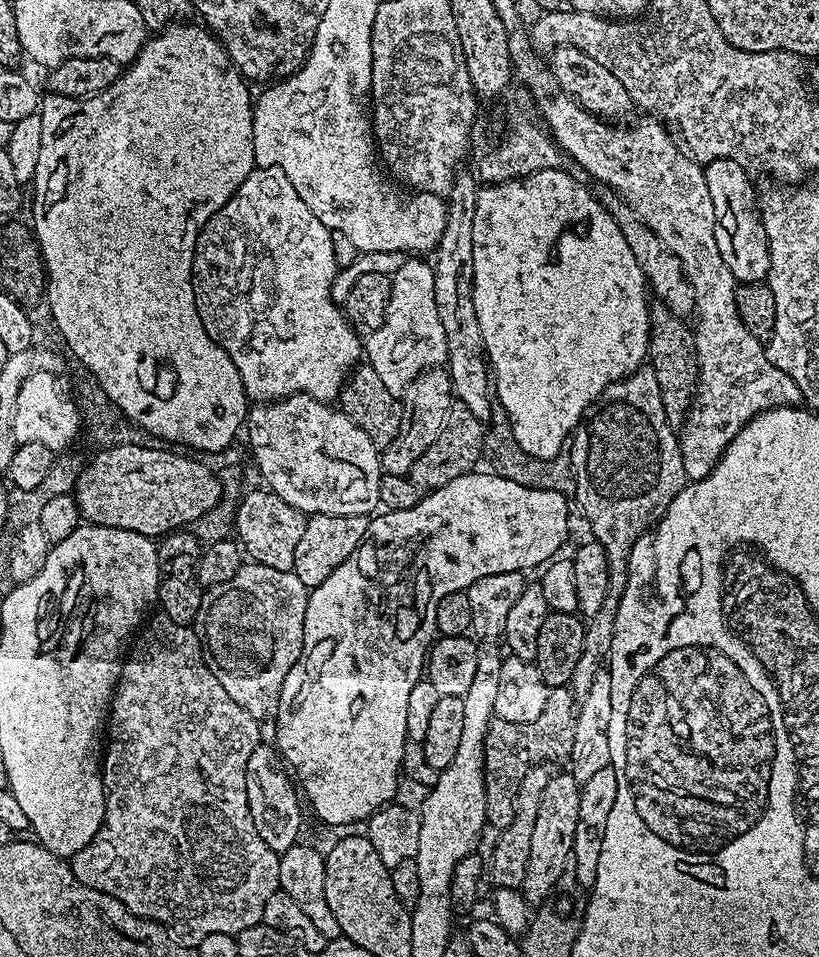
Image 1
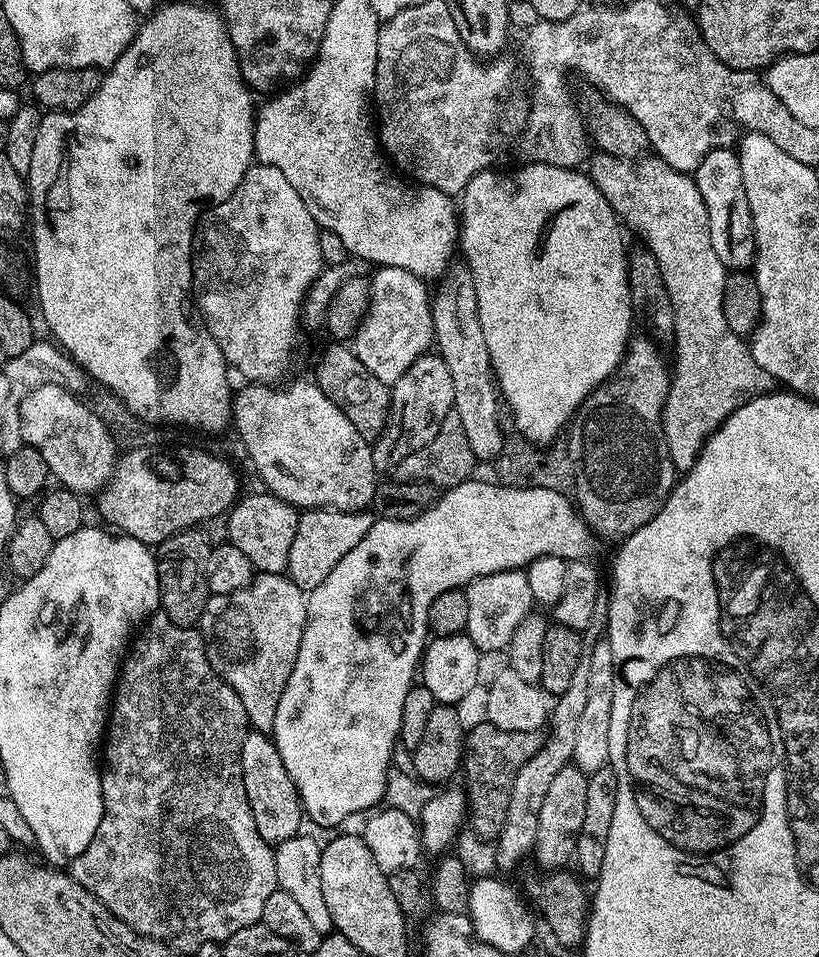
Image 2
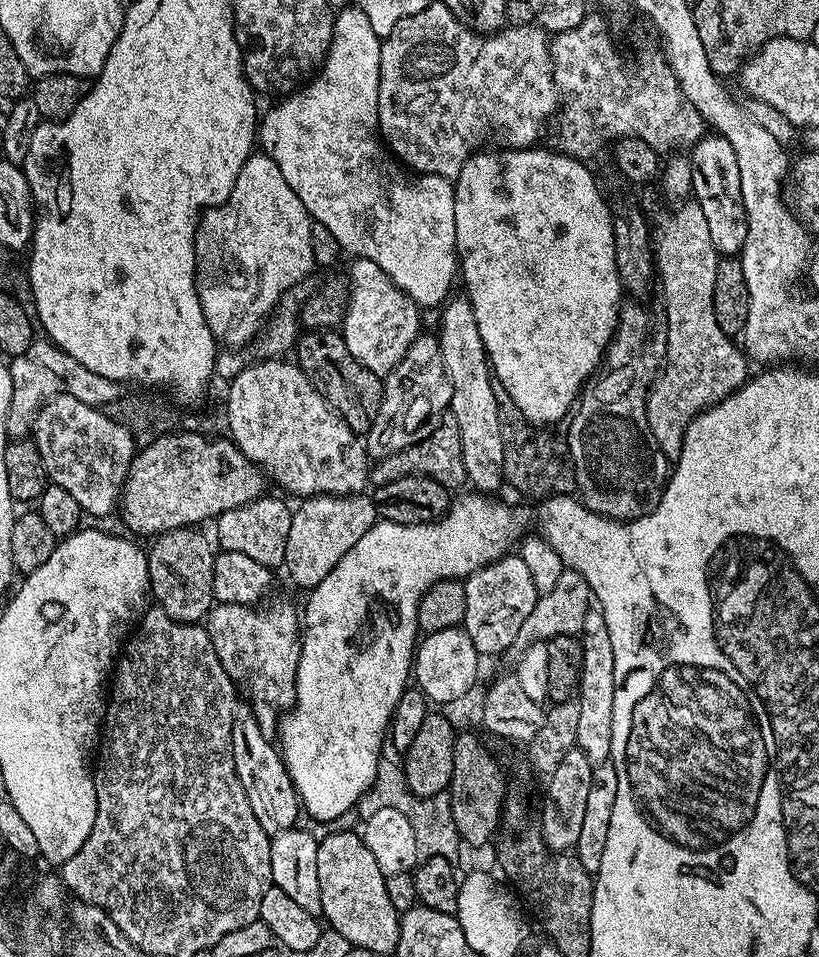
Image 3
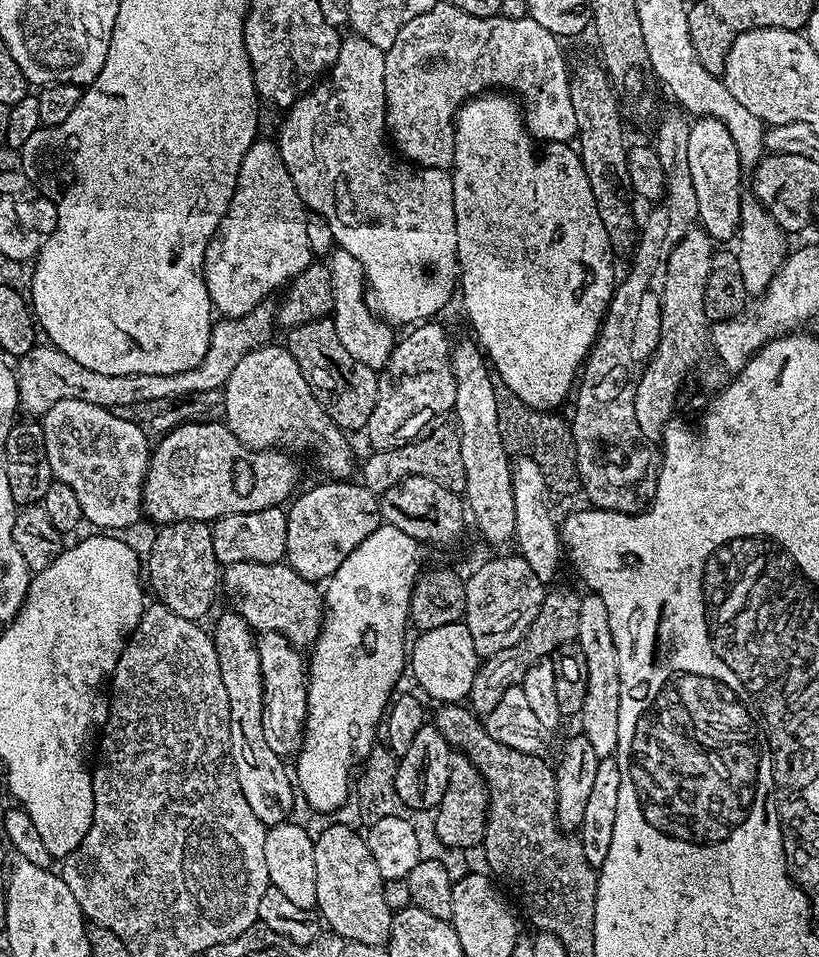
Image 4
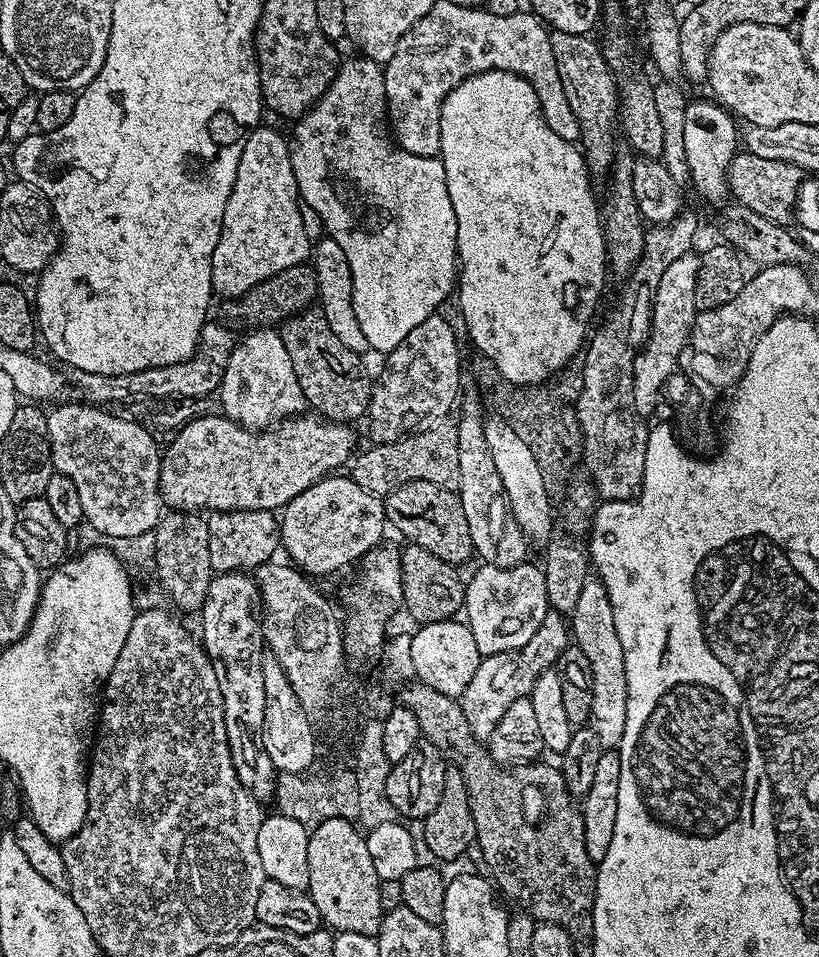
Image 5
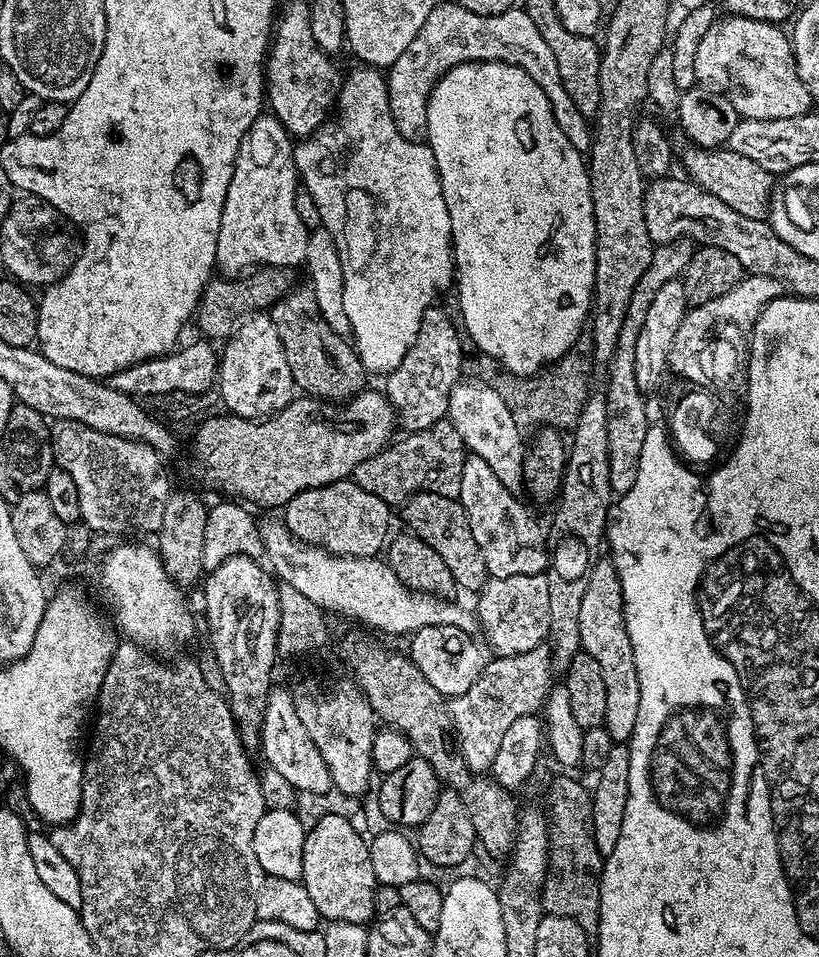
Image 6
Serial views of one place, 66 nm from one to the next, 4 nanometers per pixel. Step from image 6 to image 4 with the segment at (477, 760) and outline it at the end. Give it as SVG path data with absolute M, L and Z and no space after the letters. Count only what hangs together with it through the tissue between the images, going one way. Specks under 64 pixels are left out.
M560 588L557 592L545 591L538 618L530 622L530 630L526 630L523 638L514 646L506 646L506 650L498 650L498 654L487 657L477 668L474 686L467 699L477 716L488 716L490 710L498 706L498 698L502 698L502 694L506 694L508 688L523 685L526 670L530 670L530 666L534 666L536 660L551 657L556 649L575 641L578 634L578 606L581 602L582 596L568 588Z

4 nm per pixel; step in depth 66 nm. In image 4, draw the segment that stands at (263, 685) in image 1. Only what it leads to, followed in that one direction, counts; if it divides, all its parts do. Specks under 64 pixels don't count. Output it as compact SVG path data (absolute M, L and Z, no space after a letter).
M265 635L258 647L264 679L262 730L266 730L266 743L270 745L270 750L274 750L274 754L292 758L299 753L300 744L304 740L304 719L308 713L306 664L303 659L300 661L301 653L284 636Z

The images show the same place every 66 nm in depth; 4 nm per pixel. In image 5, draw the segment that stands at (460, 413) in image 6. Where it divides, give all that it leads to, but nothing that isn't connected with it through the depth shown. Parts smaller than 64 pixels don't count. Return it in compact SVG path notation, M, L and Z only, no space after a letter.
M499 418L485 419L484 433L486 434L486 446L490 446L494 466L498 469L498 478L502 478L508 505L522 534L527 536L533 545L547 545L548 539L552 537L554 502L546 494L546 482L542 482L542 470L538 470L538 462L530 446L526 446L526 442L522 442L522 438L514 434L512 427Z

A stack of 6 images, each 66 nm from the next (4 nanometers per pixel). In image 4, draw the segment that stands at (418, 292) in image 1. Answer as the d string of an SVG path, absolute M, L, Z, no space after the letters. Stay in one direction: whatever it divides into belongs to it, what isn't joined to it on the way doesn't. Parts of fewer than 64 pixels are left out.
M337 247L328 256L326 267L332 279L330 319L334 330L338 330L338 338L342 341L342 346L346 346L346 351L354 354L354 358L358 358L358 362L377 370L383 369L384 365L388 363L394 347L394 335L392 336L394 328L393 325L374 315L373 309L366 299L366 281L358 258L354 258L354 254L346 254L346 250Z

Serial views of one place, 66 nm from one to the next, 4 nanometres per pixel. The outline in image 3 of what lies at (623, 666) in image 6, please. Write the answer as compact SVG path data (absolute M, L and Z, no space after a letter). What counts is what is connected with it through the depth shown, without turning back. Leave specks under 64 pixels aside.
M590 610L586 614L580 641L582 662L578 687L578 738L576 747L592 765L609 763L612 754L614 730L614 646L610 643L610 630L603 611Z

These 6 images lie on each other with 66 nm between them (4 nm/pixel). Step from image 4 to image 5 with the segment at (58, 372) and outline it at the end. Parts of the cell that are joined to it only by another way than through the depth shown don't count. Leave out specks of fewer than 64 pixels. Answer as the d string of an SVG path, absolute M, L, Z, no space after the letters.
M206 322L202 326L198 346L194 354L186 358L186 362L174 362L170 366L154 366L122 374L90 374L74 368L71 369L70 375L73 382L80 387L81 394L85 396L81 397L96 406L131 406L142 400L197 400L203 396L212 396L220 387L226 362L230 362L230 354L238 343L238 336L227 328L227 323L212 323Z

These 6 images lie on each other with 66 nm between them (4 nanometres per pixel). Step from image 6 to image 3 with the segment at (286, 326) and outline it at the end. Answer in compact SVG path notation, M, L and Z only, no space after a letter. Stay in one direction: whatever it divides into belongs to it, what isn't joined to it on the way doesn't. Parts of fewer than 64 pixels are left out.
M336 330L305 331L296 342L294 360L323 394L324 401L348 423L350 430L367 434L382 402L384 382L350 354L343 335Z

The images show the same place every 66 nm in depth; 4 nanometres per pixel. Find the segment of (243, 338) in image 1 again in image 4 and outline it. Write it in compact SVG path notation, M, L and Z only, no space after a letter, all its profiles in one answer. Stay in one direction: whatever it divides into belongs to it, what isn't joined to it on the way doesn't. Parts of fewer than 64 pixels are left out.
M256 139L246 158L242 158L232 201L204 255L204 285L212 299L213 309L221 317L237 321L241 316L248 316L265 299L279 293L288 281L311 266L314 257L306 238L308 215L290 178L290 170L286 170L286 162L282 162L280 149L271 139Z

